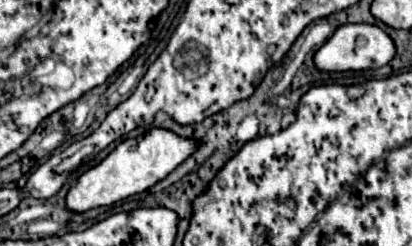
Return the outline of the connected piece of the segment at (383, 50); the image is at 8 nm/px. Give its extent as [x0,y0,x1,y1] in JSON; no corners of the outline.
[314,23,396,71]

